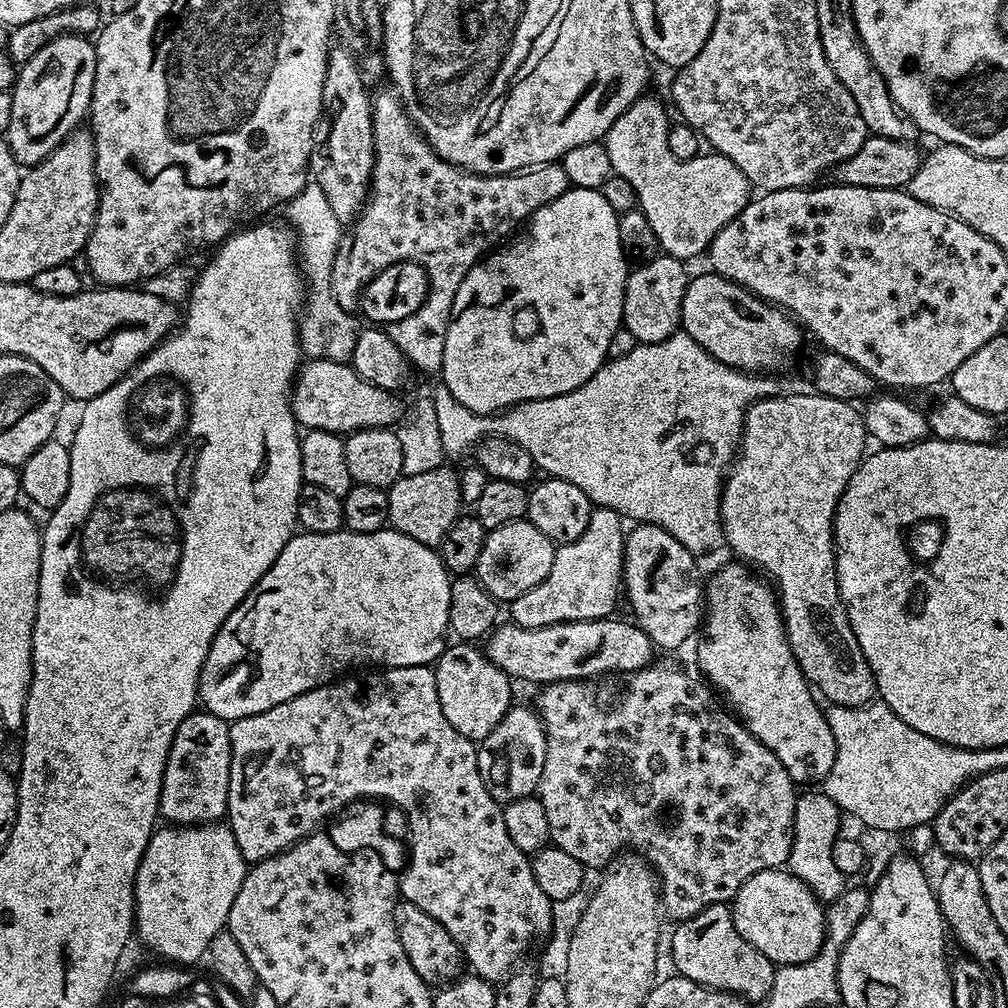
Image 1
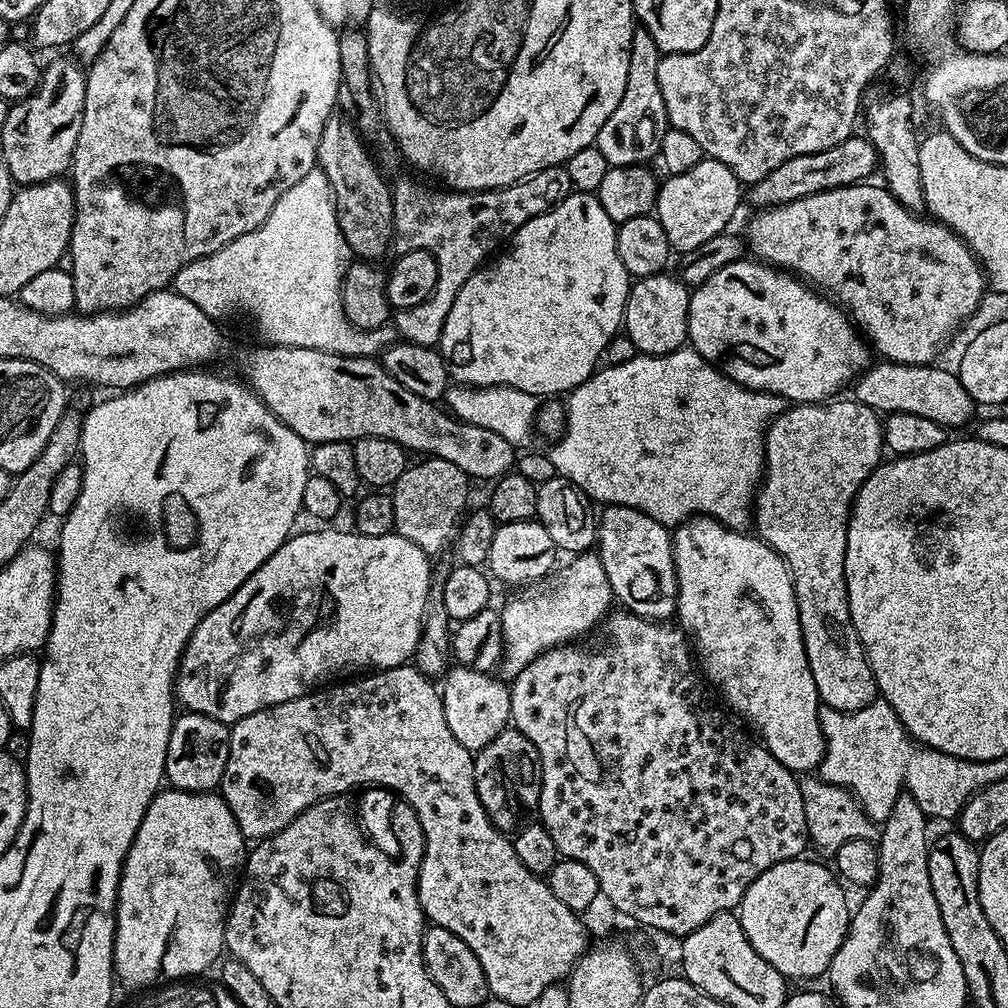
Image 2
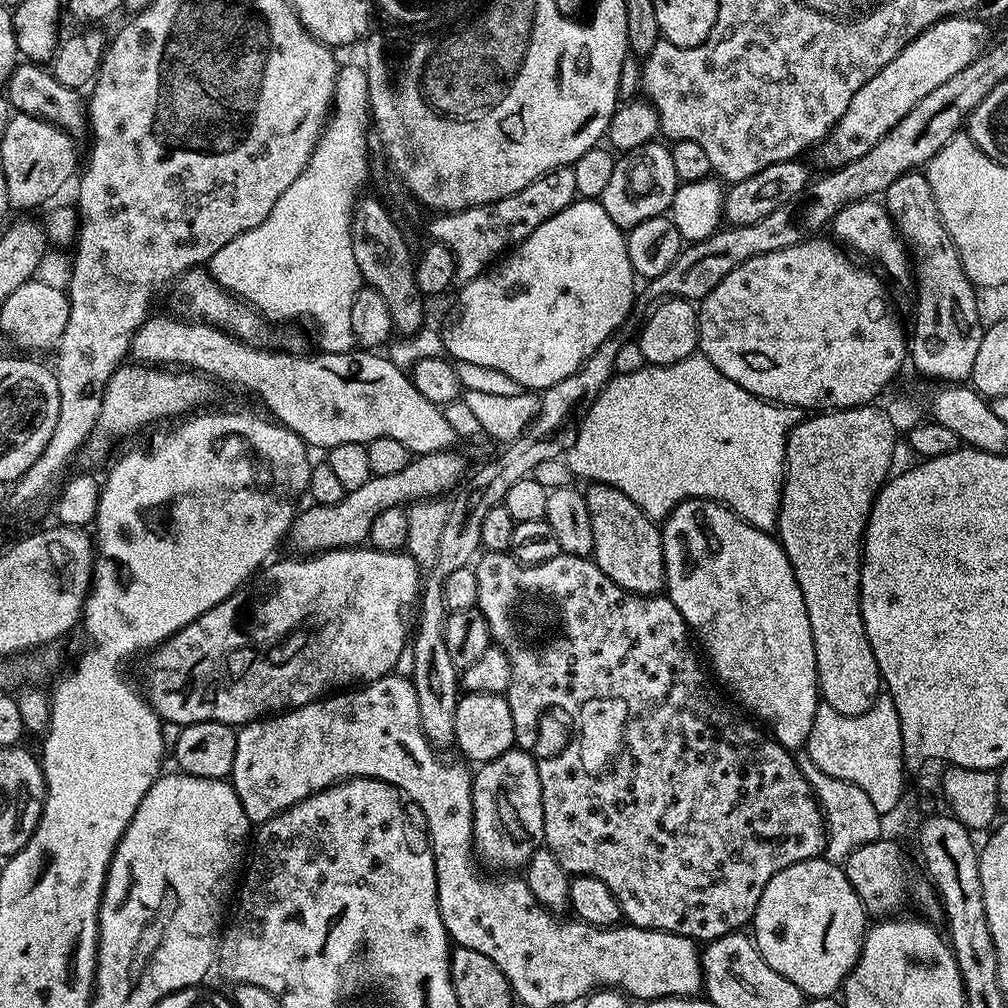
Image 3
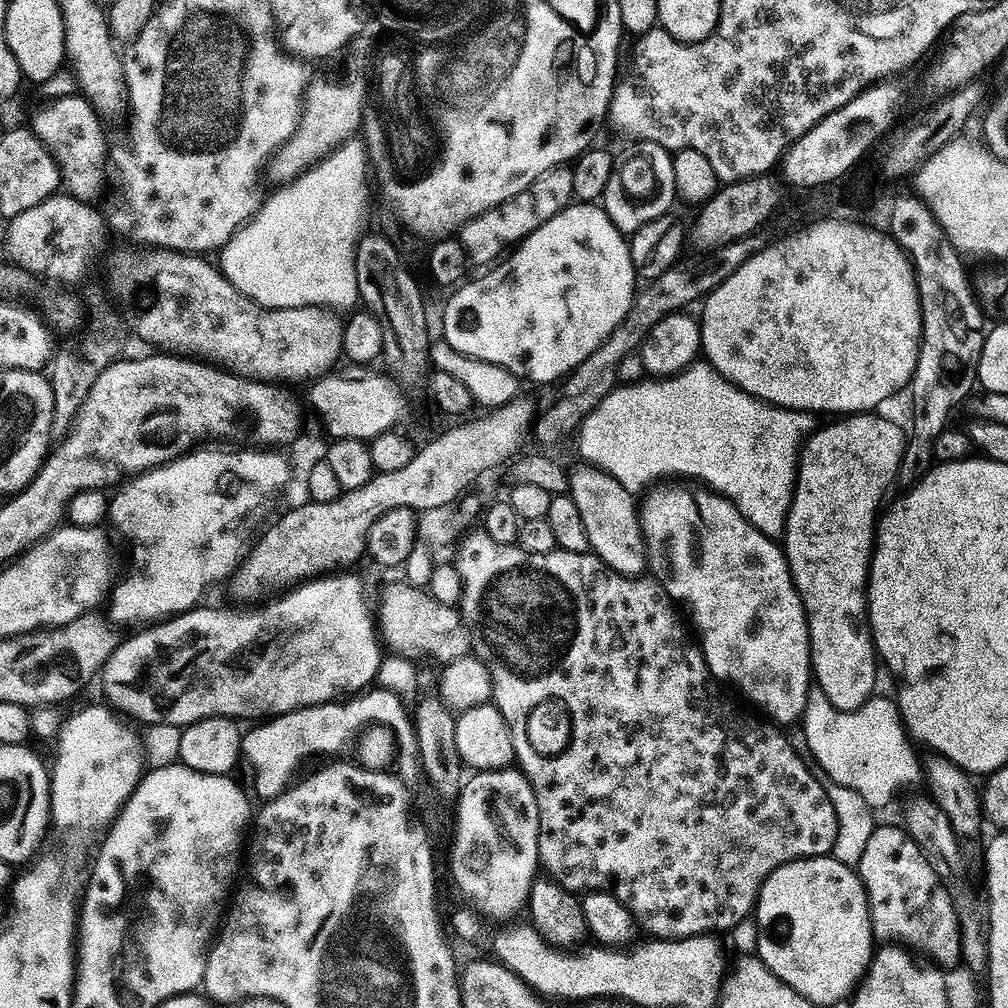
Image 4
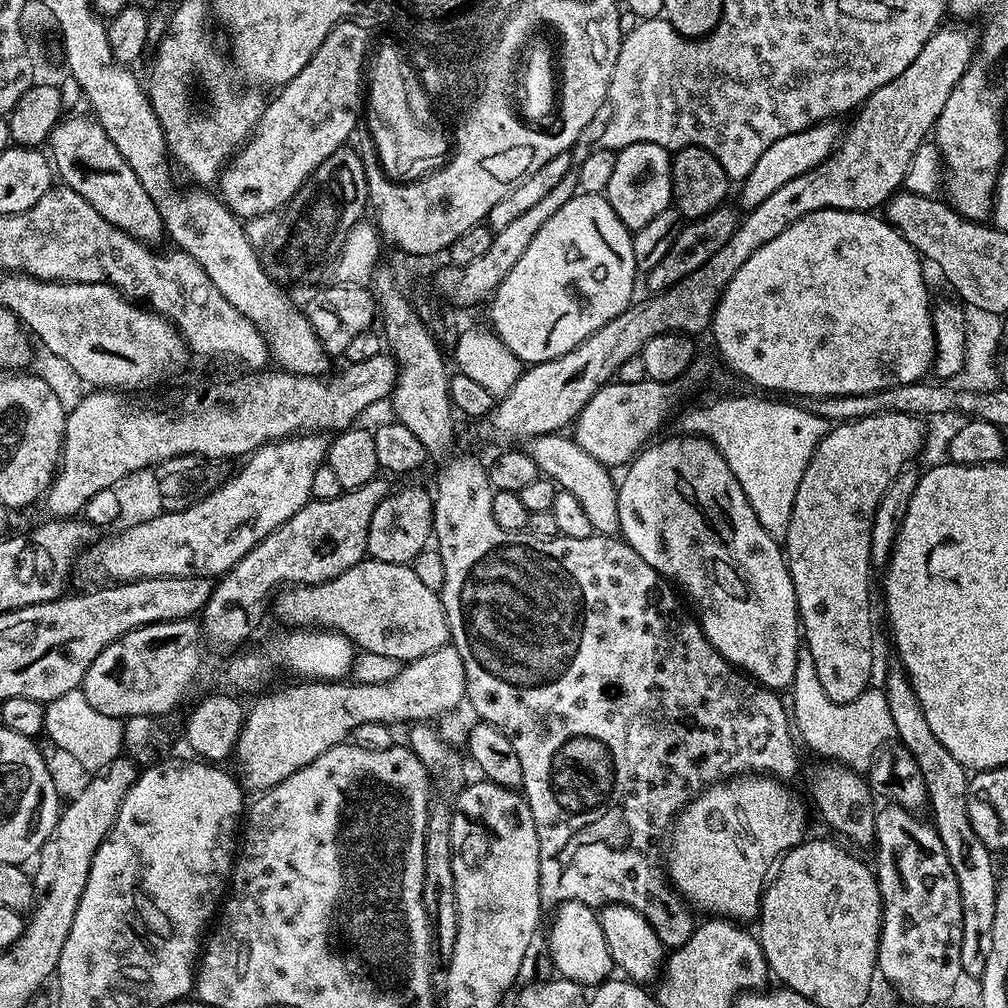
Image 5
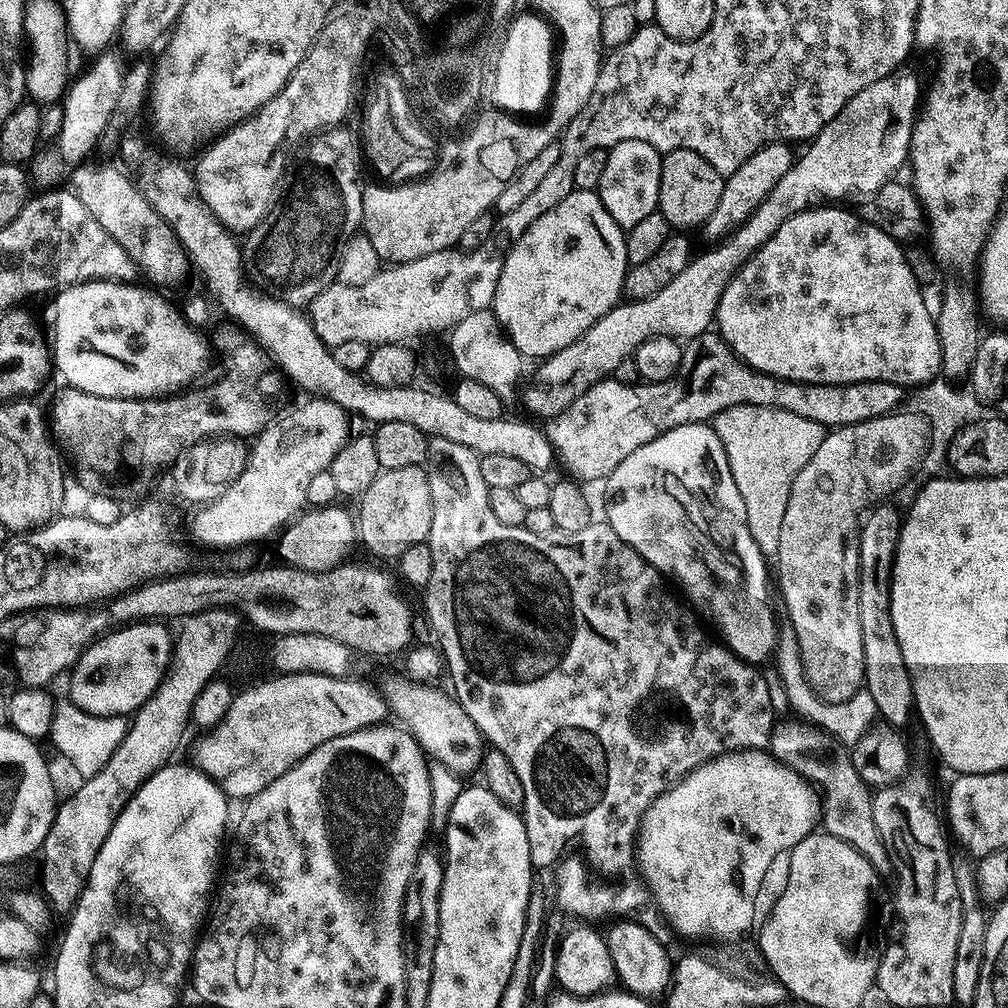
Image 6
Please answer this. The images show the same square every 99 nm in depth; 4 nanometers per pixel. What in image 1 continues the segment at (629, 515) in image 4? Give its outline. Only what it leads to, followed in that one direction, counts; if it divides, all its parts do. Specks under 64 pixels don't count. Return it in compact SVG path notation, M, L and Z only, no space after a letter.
M641 523L633 528L624 537L623 595L632 603L635 623L657 649L680 648L697 635L706 611L706 588L702 580L700 584L697 557L664 528Z

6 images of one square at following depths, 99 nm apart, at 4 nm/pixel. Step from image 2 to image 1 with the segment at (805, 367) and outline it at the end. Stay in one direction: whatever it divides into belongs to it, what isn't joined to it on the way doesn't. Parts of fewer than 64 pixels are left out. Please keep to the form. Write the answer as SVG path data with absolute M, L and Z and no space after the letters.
M693 275L689 279L688 289L682 298L680 315L683 331L688 332L690 338L694 338L698 346L702 346L702 350L718 358L718 362L731 368L739 368L749 374L776 374L783 364L790 363L792 355L800 348L801 325L783 308L777 308L776 305L761 300L747 288L727 280L725 276L707 275Z

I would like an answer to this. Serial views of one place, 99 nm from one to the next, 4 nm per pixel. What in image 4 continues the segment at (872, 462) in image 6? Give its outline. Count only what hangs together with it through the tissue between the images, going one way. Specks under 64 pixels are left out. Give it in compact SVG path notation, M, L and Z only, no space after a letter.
M866 411L833 419L836 420L833 424L828 424L825 428L817 427L805 439L800 453L800 462L796 469L796 492L792 495L792 505L788 511L788 521L784 527L782 537L784 559L788 561L788 570L792 574L792 581L796 583L796 592L800 596L800 601L804 604L804 617L808 620L810 672L814 677L815 687L820 688L822 694L826 694L826 698L830 698L830 702L838 710L846 710L847 712L856 710L858 706L862 706L874 692L878 653L872 643L872 629L868 627L868 593L866 591L868 586L868 570L874 551L874 537L878 527L878 513L881 511L881 509L879 510L880 503L883 502L884 495L888 492L888 487L893 487L906 443L905 429L903 432L894 421L887 420L884 416L876 415L880 414L873 414L871 411Z

